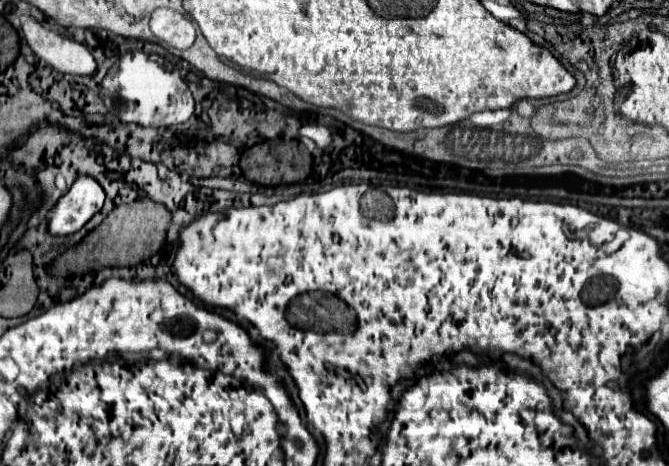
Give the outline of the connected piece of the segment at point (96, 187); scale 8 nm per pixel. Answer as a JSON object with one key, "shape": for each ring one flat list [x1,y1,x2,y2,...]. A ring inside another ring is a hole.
{"shape":[[80,176,54,206,48,230,54,236,78,232,96,212,100,212,104,198,104,190,94,178]]}

